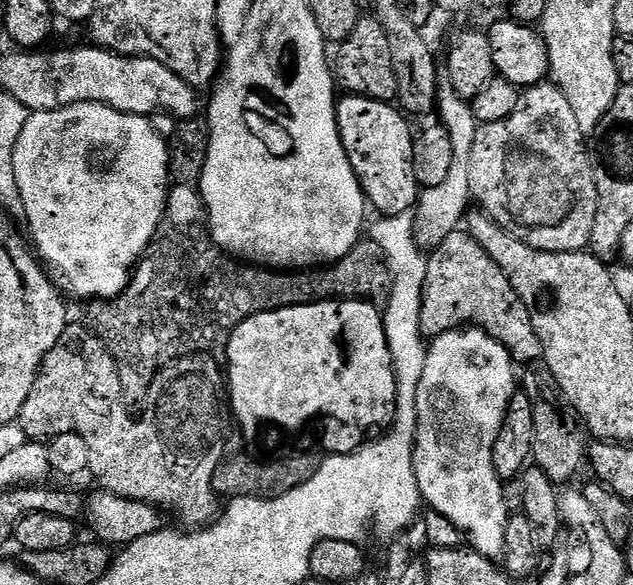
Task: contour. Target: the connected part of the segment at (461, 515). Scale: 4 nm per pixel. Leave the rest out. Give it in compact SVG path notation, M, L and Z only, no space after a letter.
M462 328L452 330L446 334L432 339L428 343L427 365L423 367L423 380L419 380L419 396L417 397L417 431L413 433L413 467L415 468L415 480L419 484L424 505L430 511L441 513L461 531L467 539L468 545L472 549L478 550L480 554L486 554L494 560L500 559L504 552L504 537L507 533L507 526L511 511L506 502L506 487L503 485L502 478L497 475L495 460L492 459L492 449L495 448L496 436L499 434L500 426L507 416L508 406L512 402L515 391L519 386L519 374L515 369L513 358L509 355L509 350L499 340L495 340L485 330L476 328Z

